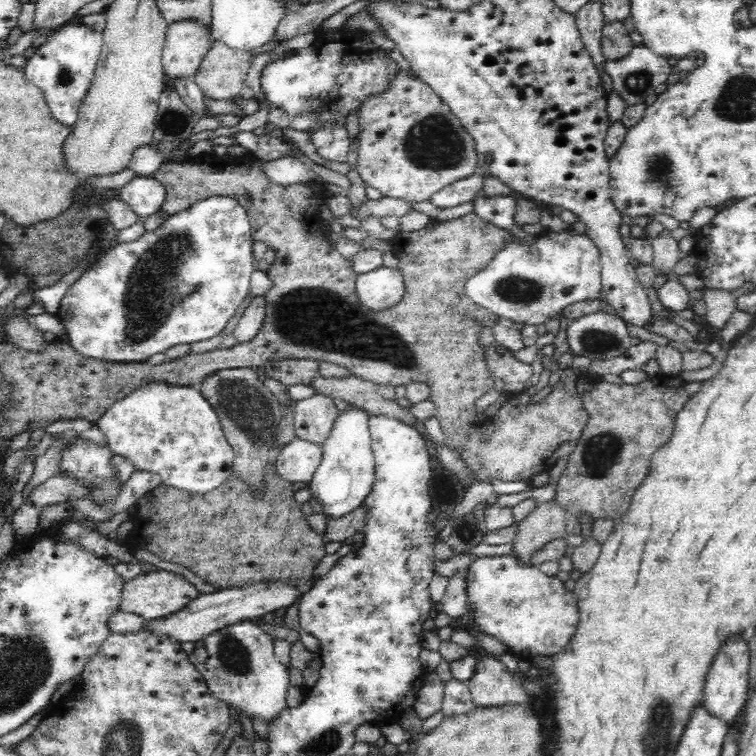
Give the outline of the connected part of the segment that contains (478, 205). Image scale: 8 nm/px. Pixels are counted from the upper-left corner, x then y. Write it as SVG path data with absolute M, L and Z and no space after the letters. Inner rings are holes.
M480 188L474 198L470 200L474 204L474 213L483 221L490 222L494 226L510 233L516 228L514 221L514 206L517 196L484 196L483 188Z

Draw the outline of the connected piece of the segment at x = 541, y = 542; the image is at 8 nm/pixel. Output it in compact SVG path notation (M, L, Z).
M552 500L538 504L537 508L517 524L516 534L513 538L514 555L525 562L528 556L554 539L564 539L566 530L566 508Z

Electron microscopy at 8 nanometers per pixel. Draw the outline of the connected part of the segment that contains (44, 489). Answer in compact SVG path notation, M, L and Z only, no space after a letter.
M50 478L44 484L32 488L30 502L38 508L55 505L65 501L86 499L87 494L77 482L71 482L69 478Z

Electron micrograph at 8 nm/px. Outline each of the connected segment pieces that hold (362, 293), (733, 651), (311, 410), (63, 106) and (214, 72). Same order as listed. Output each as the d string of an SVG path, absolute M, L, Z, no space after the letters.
M401 267L380 268L359 274L354 280L358 301L370 312L382 313L396 306L405 293L405 282Z
M740 636L726 642L717 652L713 665L708 670L703 687L702 706L712 718L718 718L727 725L739 721L748 698L750 655L748 643Z
M316 393L297 401L294 410L296 437L318 445L326 442L337 418L341 416L334 398Z
M64 24L38 48L31 50L31 56L23 68L26 80L43 93L52 116L71 127L78 120L80 106L88 94L95 68L100 58L103 34L82 24Z
M216 39L195 74L204 96L212 100L234 99L242 89L253 60L252 52L238 51Z

